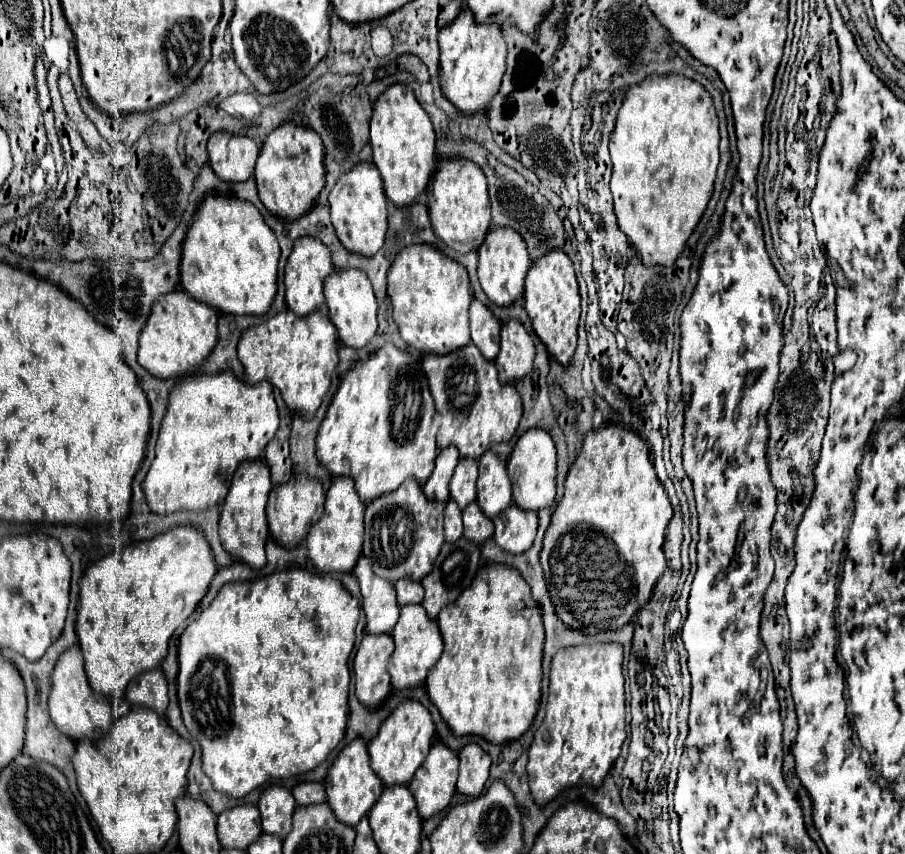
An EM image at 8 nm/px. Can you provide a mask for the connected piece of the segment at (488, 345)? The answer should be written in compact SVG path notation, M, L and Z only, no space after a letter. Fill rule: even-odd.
M473 300L471 308L469 308L469 320L471 320L473 344L479 348L479 352L485 358L495 360L495 356L499 352L501 322L479 300Z

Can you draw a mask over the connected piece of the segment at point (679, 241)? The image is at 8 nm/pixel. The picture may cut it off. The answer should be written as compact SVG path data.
M667 74L667 76L649 76L647 80L643 80L641 84L633 86L627 96L625 102L617 114L617 124L615 130L611 134L611 160L613 160L613 176L611 176L611 192L613 192L613 200L615 200L615 214L617 214L617 224L619 228L625 232L625 236L629 238L631 246L635 248L635 252L639 254L641 262L645 266L671 266L677 256L683 252L685 242L689 240L691 232L695 230L695 226L699 224L711 196L713 196L713 184L715 184L715 176L717 176L717 164L719 164L719 120L717 120L717 112L713 106L713 100L709 96L709 92L695 80L689 80L685 76L679 74Z

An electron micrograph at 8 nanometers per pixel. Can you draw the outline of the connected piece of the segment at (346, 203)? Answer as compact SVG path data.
M361 162L351 172L343 174L329 194L329 204L335 232L349 252L369 258L383 246L383 236L387 232L387 196L375 164Z

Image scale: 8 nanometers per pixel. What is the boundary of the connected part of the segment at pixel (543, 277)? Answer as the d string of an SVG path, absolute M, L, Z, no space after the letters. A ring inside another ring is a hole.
M561 250L549 252L549 256L541 256L535 260L525 282L525 310L533 322L535 334L545 344L547 352L563 366L567 366L573 358L577 346L577 324L579 324L579 284L575 280L573 262Z

